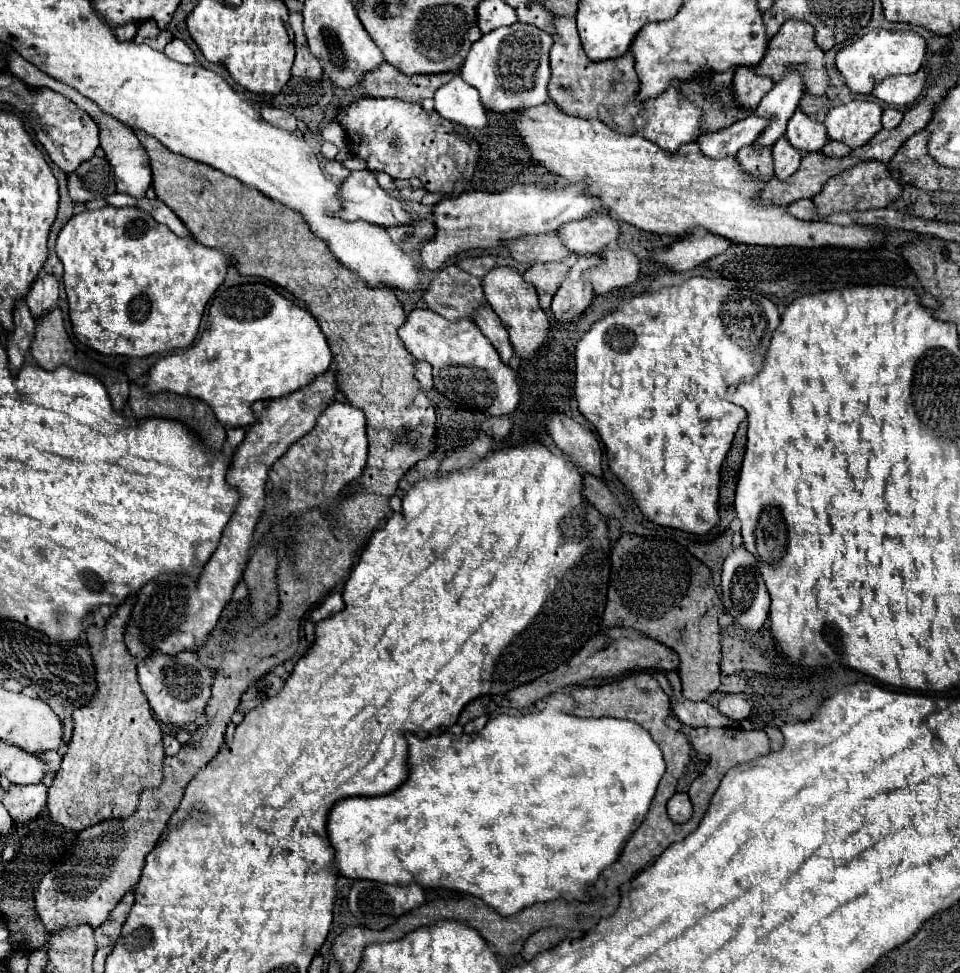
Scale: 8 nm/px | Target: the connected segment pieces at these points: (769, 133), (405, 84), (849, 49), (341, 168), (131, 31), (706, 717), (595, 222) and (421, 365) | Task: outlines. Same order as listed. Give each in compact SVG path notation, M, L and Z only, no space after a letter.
M788 70L756 108L758 116L776 116L776 124L770 124L754 144L772 146L780 136L784 136L786 124L790 116L796 112L802 94L804 94L802 74L798 70Z
M380 64L376 70L366 72L362 78L364 96L368 98L398 98L404 102L422 102L426 96L446 84L454 74L438 76L404 76L390 64Z
M878 28L878 30L870 30L854 44L844 46L836 54L836 68L842 72L842 76L846 78L846 84L850 86L852 92L870 94L872 86L886 76L918 72L924 58L926 58L926 40L918 32L914 32L914 30L892 32L892 30Z
M326 160L324 162L324 172L328 176L332 176L334 180L338 180L338 182L342 182L346 176L350 176L350 170L342 162L338 162L338 160Z
M130 22L130 24L122 24L122 26L118 26L118 28L114 28L114 34L118 36L118 40L132 40L134 38L134 34L136 34L136 24L134 22Z
M688 698L672 700L672 712L676 718L690 726L690 728L700 728L700 726L726 726L730 720L718 712L714 706L708 702L694 702Z
M598 212L590 218L562 224L556 230L558 238L574 254L600 254L618 238L618 222L608 212Z
M416 362L414 376L420 382L422 390L430 390L432 388L432 366L428 362Z

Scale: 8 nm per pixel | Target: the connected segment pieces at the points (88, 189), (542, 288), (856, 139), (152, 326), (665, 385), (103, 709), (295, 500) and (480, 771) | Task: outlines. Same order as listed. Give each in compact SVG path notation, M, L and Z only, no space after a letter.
M90 158L74 174L68 176L68 192L74 202L90 202L96 198L106 198L116 192L112 176L104 170L106 160L104 158Z
M544 262L544 264L530 266L524 272L524 280L536 288L538 298L540 298L540 306L544 310L548 310L552 296L556 294L558 286L562 284L566 274L568 274L568 266L564 262Z
M856 98L848 104L832 108L826 114L824 124L832 140L844 142L850 148L860 148L882 130L880 116L882 108L874 100Z
M104 206L72 216L60 230L56 254L64 264L64 286L74 336L102 352L122 356L150 356L186 348L198 334L204 308L226 278L230 254L200 244L194 236L176 236L140 208Z
M692 276L680 286L662 288L662 290L654 290L654 292L648 292L648 294L638 294L638 296L632 296L632 298L624 300L616 310L602 316L598 322L592 324L592 328L586 334L582 334L580 342L576 344L576 384L574 384L574 392L576 392L576 400L578 400L578 410L598 430L598 434L600 434L604 446L606 446L610 470L634 494L634 500L638 502L640 510L644 512L644 516L648 520L652 520L660 526L668 526L668 528L676 528L676 530L684 530L684 532L692 532L692 534L706 534L718 522L716 504L718 504L720 468L722 468L722 462L724 462L724 458L726 458L726 454L732 446L732 438L734 438L740 422L746 418L744 408L740 408L740 406L726 400L726 390L738 378L748 376L748 374L756 374L756 370L762 368L762 360L766 356L768 342L770 342L772 332L776 330L778 324L780 324L780 314L778 314L778 308L772 300L768 300L764 296L758 296L758 294L752 294L752 296L746 298L736 288L728 288L728 286L724 286L722 282L718 282L714 278Z
M130 598L122 606L118 606L114 616L106 620L104 628L88 628L88 644L96 666L98 692L94 694L94 698L86 708L80 708L72 714L74 734L70 744L66 746L62 766L56 772L52 786L48 788L48 812L52 820L76 832L90 828L94 824L100 824L102 820L132 816L138 806L140 792L146 788L158 788L162 782L162 760L164 760L162 730L152 718L148 700L138 684L136 662L124 644L124 626L130 618L132 604L134 600Z
M332 402L320 416L320 432L308 432L272 466L270 480L276 490L286 490L290 514L300 514L316 506L330 506L336 494L362 474L368 454L366 418L362 414L364 412L352 404Z
M544 708L540 712L530 714L498 714L488 720L488 724L474 734L454 736L452 732L444 732L440 736L430 736L426 740L408 736L408 764L410 776L408 780L386 796L374 798L346 798L336 802L328 816L328 836L338 856L338 868L342 876L360 878L360 880L376 880L386 884L418 884L424 888L448 888L458 892L468 892L472 896L482 898L488 906L498 910L504 916L512 916L536 902L550 900L584 900L588 896L588 888L600 878L600 874L618 860L620 850L628 842L628 838L640 828L644 822L650 802L654 800L660 778L666 772L666 764L662 758L662 750L652 740L650 732L646 732L640 724L618 718L580 718L574 714L566 714L554 708Z

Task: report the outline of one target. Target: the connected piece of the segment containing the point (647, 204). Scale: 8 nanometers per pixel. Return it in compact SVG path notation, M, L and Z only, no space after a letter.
M552 100L520 110L516 126L534 160L572 184L588 178L588 192L602 198L606 208L620 220L646 232L682 238L700 226L734 244L778 248L818 248L826 244L870 248L870 238L884 240L884 230L874 226L806 222L788 216L788 206L764 206L760 190L766 186L766 180L754 180L742 170L736 156L722 160L704 156L696 142L684 144L676 154L670 154L642 136L622 136L600 120L566 116Z

